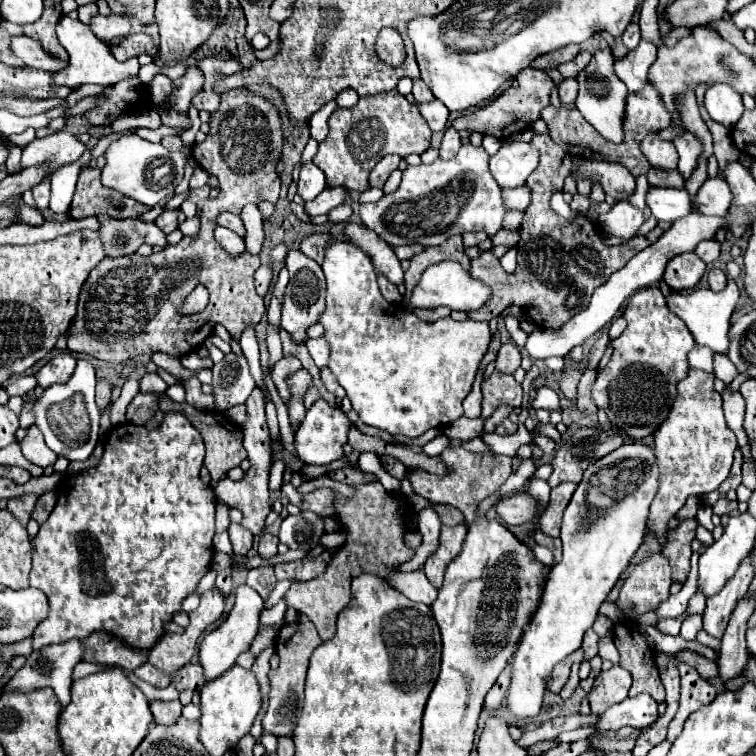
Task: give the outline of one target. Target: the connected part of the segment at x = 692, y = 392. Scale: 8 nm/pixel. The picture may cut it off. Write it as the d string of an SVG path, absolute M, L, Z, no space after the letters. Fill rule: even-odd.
M689 368L687 376L677 384L677 396L667 420L655 432L655 456L659 464L659 492L651 504L649 528L659 536L659 542L667 542L667 522L679 512L691 494L709 494L719 488L727 478L733 464L733 452L737 438L727 426L721 394L713 388L715 376L697 368Z

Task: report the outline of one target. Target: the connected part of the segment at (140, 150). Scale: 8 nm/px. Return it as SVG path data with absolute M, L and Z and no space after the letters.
M121 134L105 152L105 166L101 170L101 184L129 196L141 204L155 206L159 200L171 196L175 186L183 180L183 166L189 160L183 152L169 152L161 144L147 142L137 134Z

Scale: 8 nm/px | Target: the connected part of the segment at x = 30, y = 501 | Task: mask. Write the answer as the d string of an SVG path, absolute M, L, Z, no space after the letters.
M25 494L21 500L15 500L15 498L11 498L9 500L9 506L7 506L7 510L23 524L23 526L27 526L27 522L29 522L29 518L31 518L31 510L33 510L33 506L35 506L35 502L37 502L37 496L33 496L33 494Z

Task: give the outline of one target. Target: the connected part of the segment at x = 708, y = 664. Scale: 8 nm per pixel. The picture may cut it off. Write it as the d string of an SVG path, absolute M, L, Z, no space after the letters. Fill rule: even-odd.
M677 652L675 658L677 658L677 662L685 662L685 664L689 664L691 668L695 668L695 670L697 670L703 678L707 678L707 680L713 680L713 678L717 678L717 674L719 674L715 662L703 658L703 656L695 654L695 652Z

